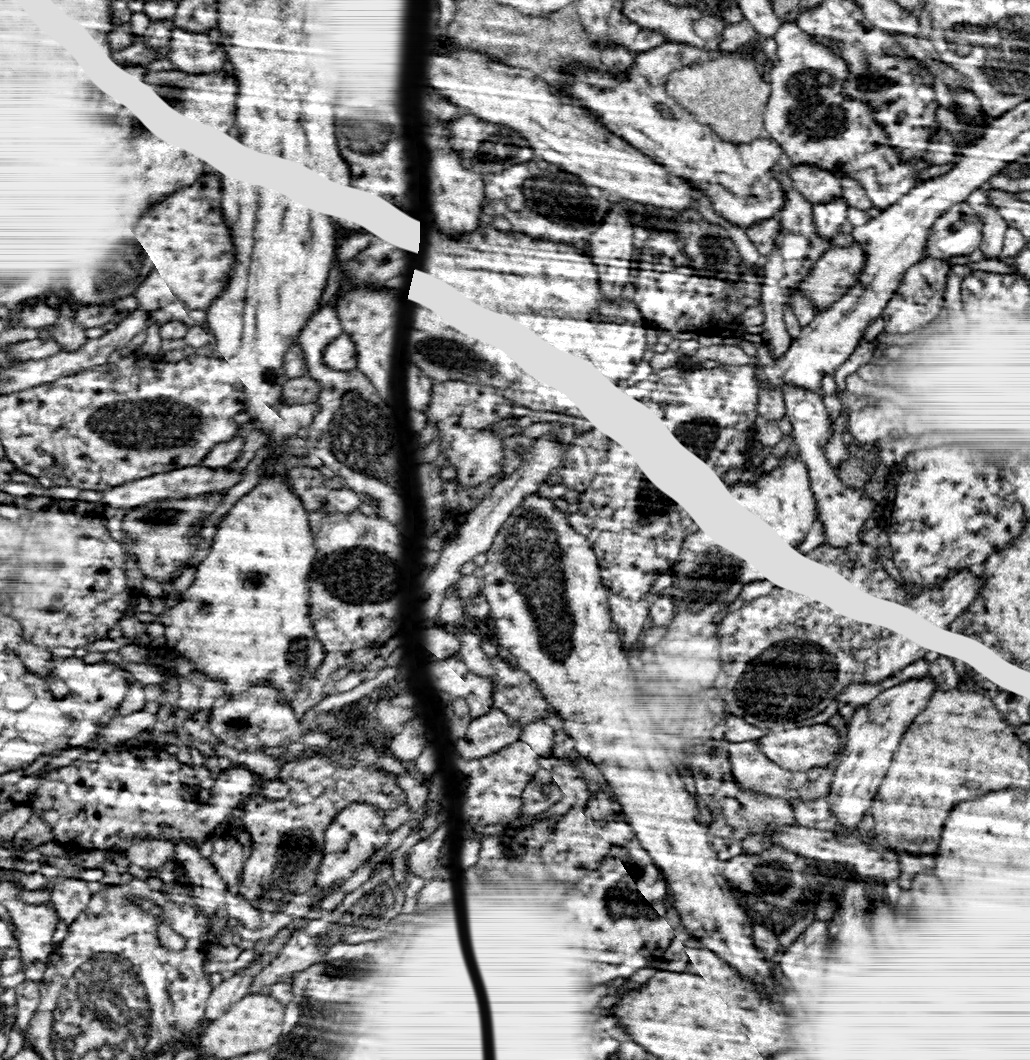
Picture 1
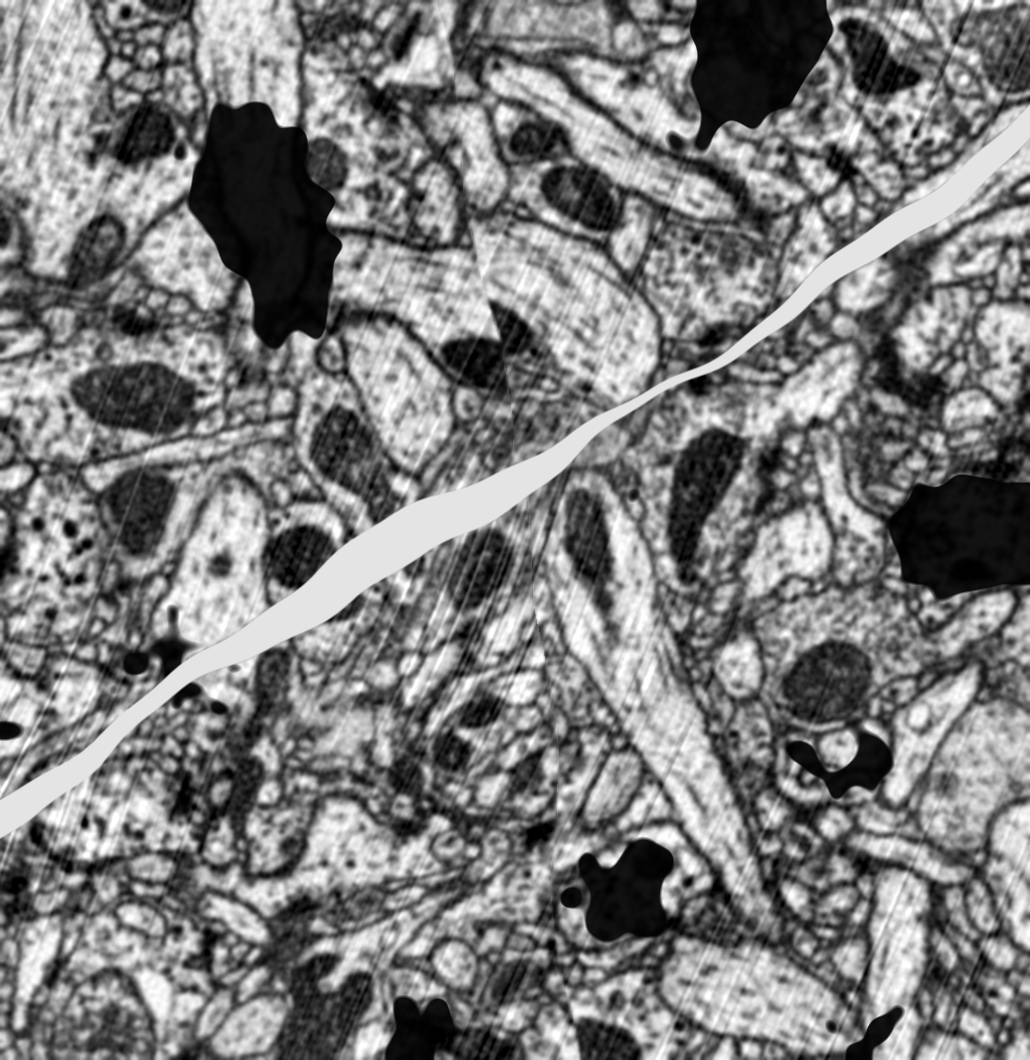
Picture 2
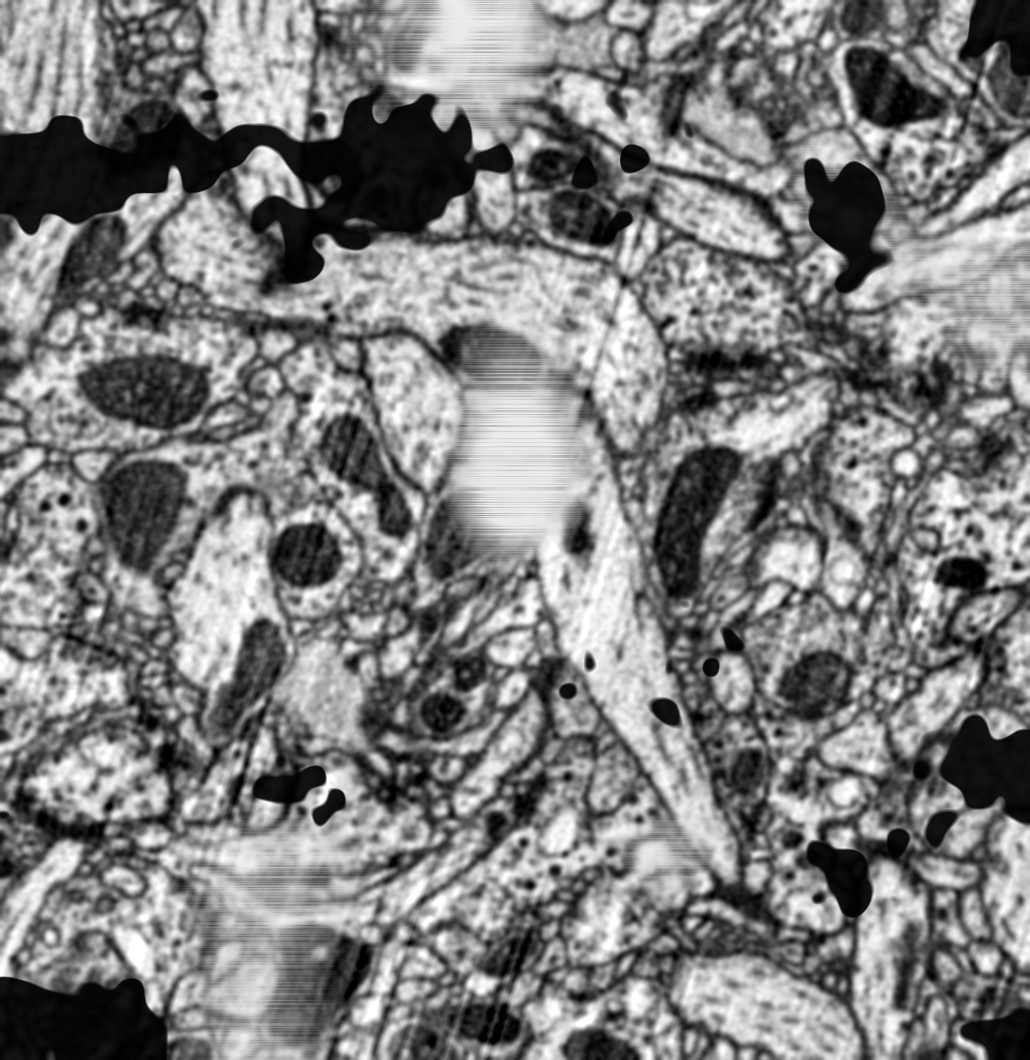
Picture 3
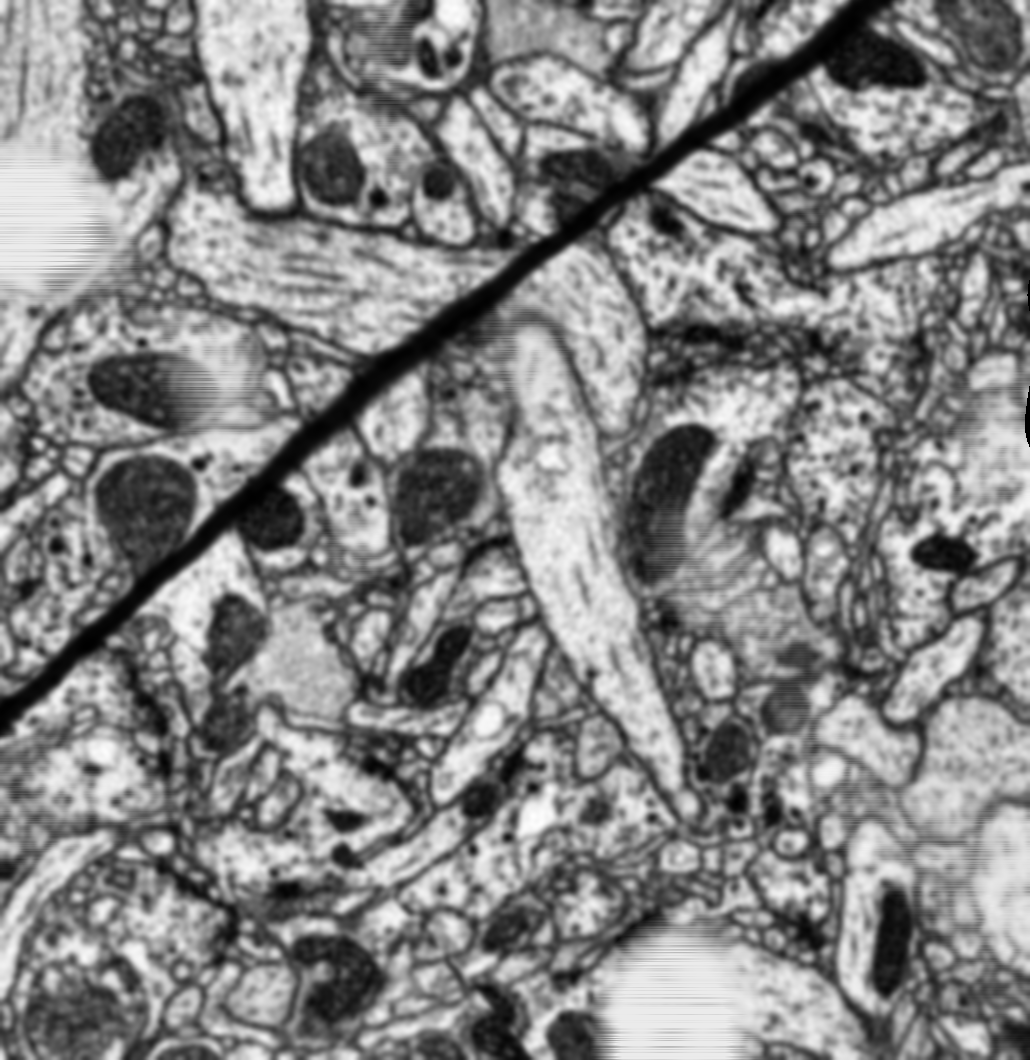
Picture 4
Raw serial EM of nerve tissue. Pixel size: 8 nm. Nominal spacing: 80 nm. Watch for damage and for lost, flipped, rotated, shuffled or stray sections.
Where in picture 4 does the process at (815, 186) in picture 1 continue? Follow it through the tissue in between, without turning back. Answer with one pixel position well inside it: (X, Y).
(774, 151)

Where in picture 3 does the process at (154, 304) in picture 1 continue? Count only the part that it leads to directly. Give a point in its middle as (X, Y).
(507, 315)

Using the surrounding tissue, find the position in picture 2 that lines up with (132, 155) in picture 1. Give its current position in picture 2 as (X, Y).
(135, 165)

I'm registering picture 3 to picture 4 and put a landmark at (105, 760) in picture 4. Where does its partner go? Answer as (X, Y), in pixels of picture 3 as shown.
(107, 762)

